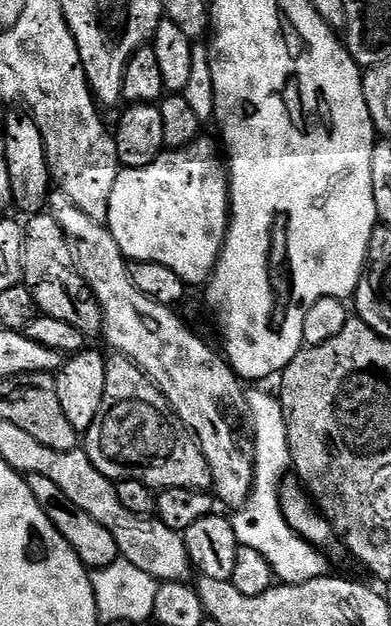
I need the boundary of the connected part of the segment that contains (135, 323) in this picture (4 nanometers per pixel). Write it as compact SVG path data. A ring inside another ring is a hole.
M61 191L49 195L48 213L63 228L73 250L73 261L81 275L87 280L91 292L97 297L103 312L103 338L109 341L109 350L130 358L148 378L161 389L161 395L169 402L170 408L179 416L179 420L190 434L197 439L203 456L211 468L211 487L216 501L230 506L236 512L247 504L253 491L255 480L255 448L253 447L253 417L249 411L249 399L242 379L233 372L233 367L220 353L217 354L177 315L176 309L155 304L155 300L147 300L135 284L129 279L129 262L123 256L122 249L104 223L97 222L79 211L70 198Z

